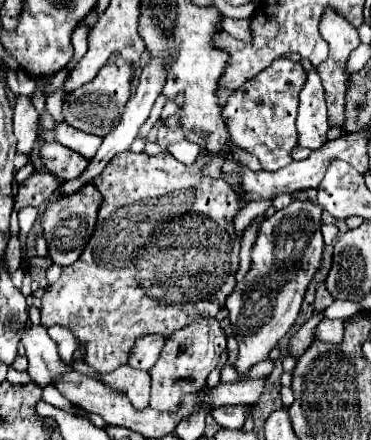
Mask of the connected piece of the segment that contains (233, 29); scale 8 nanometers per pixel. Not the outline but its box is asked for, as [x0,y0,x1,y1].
[221,17,251,41]

